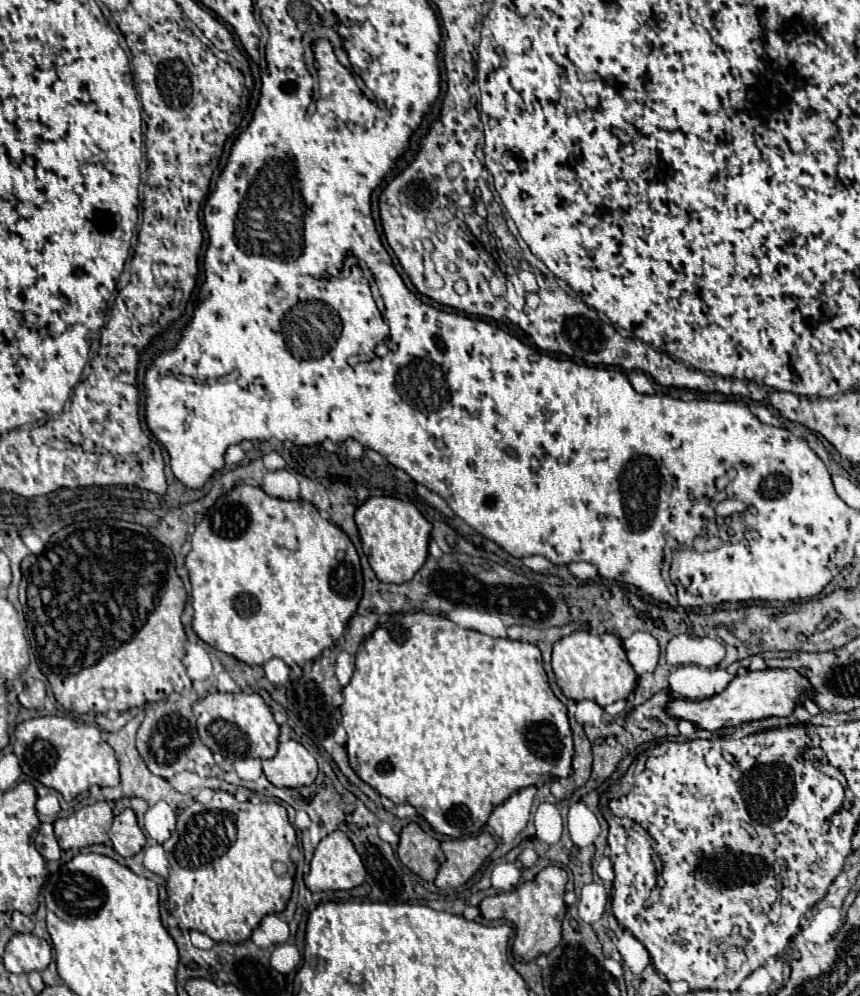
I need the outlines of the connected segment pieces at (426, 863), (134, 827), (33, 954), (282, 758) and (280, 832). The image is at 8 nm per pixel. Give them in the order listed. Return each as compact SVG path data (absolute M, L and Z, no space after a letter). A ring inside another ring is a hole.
M410 822L400 832L398 858L404 866L408 866L414 874L418 874L426 882L434 882L440 862L444 862L444 854L440 850L440 842L428 836L416 822Z
M124 810L118 816L114 816L108 836L114 844L114 850L124 858L138 854L146 846L146 838L144 838L144 834L136 822L136 814L132 810Z
M14 934L4 950L4 966L8 972L22 974L44 970L52 962L52 946L34 934Z
M282 742L274 758L262 760L264 776L278 788L310 786L316 780L318 766L314 756L298 742Z
M216 790L208 804L194 802L184 808L178 816L174 844L164 846L170 862L170 878L166 882L167 901L171 914L178 918L179 927L204 932L214 942L236 944L248 940L264 916L282 912L290 900L294 878L290 850L294 846L296 832L288 822L286 808L278 802L238 802L232 794ZM276 860L284 860L290 866L290 872L284 878L278 878L272 870Z

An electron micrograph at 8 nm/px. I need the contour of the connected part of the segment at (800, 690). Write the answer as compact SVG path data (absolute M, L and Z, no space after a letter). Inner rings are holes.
M760 670L760 672L738 674L724 692L712 698L672 700L664 706L664 712L676 720L688 720L704 730L718 730L770 716L790 716L796 704L800 704L800 696L810 696L810 690L808 682L804 682L804 676L800 676L796 670Z

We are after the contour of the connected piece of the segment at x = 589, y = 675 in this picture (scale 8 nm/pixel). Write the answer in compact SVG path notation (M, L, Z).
M588 630L572 632L554 644L552 670L564 696L580 702L592 700L598 706L608 706L618 700L626 700L636 688L636 672L626 658L622 642L614 634L594 634Z

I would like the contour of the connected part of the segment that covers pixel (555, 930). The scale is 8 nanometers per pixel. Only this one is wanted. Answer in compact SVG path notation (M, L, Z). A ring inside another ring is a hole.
M548 866L536 874L534 880L520 884L512 892L488 896L480 902L480 912L486 920L508 920L516 926L516 938L512 944L512 954L520 962L536 960L540 954L548 954L554 950L562 940L562 920L566 914L564 904L564 888L566 888L568 874L562 868Z

